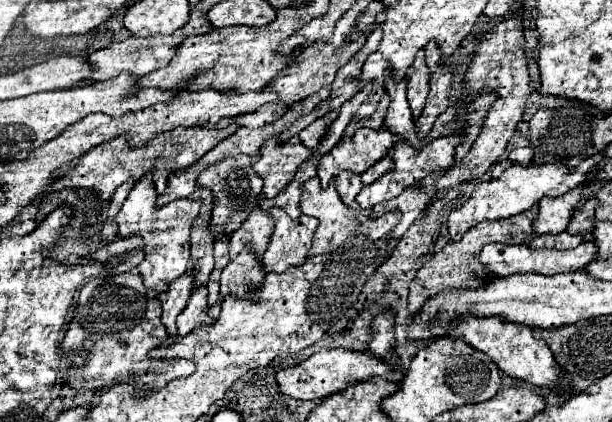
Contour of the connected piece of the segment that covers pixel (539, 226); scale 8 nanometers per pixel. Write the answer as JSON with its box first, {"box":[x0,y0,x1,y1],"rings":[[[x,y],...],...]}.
{"box":[533,183,589,235],"rings":[[[589,183],[561,195],[561,197],[545,197],[539,201],[539,215],[533,221],[533,233],[545,235],[545,233],[563,233],[577,203],[581,201],[581,193]]]}

